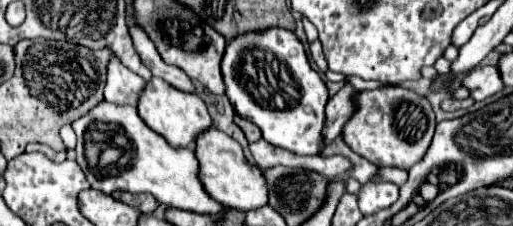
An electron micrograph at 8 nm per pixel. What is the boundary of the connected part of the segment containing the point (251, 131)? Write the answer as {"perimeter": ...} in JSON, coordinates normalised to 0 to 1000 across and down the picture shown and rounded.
{"perimeter":[[[458,513],[458,540],[462,540],[462,558],[478,584],[478,602],[481,602],[485,628],[497,628],[497,619],[509,611],[509,575],[505,575],[505,558],[497,558],[493,540],[485,540],[485,531],[470,522],[470,513]]]}

